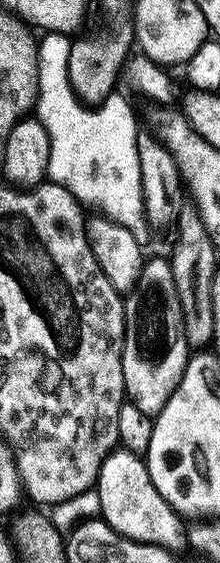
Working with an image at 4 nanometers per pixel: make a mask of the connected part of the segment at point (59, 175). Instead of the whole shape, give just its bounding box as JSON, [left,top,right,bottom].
[34,33,147,243]

